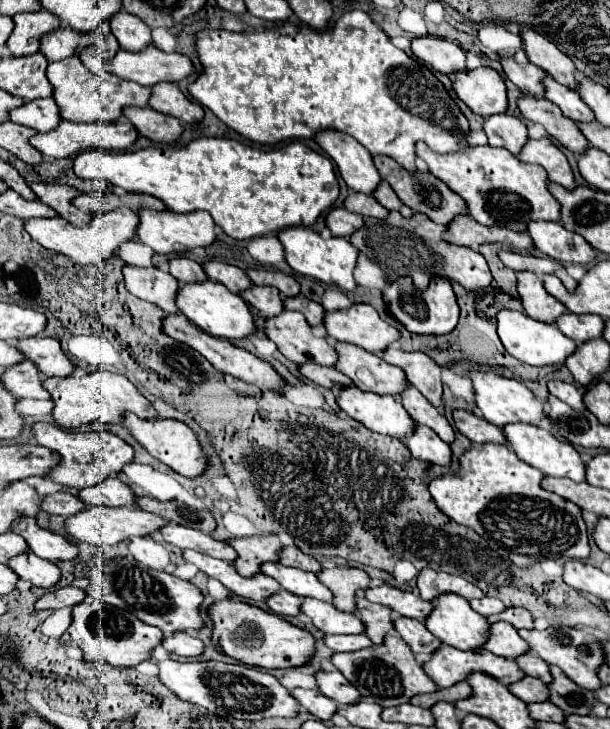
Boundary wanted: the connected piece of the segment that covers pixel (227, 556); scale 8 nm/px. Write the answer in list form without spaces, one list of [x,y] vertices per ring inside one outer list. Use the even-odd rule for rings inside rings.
[[[167,523],[157,531],[157,537],[179,549],[195,549],[195,551],[201,551],[201,553],[217,557],[217,559],[233,561],[237,557],[233,547],[229,547],[227,543],[213,539],[209,533],[201,533],[201,531],[189,529],[185,525]]]

